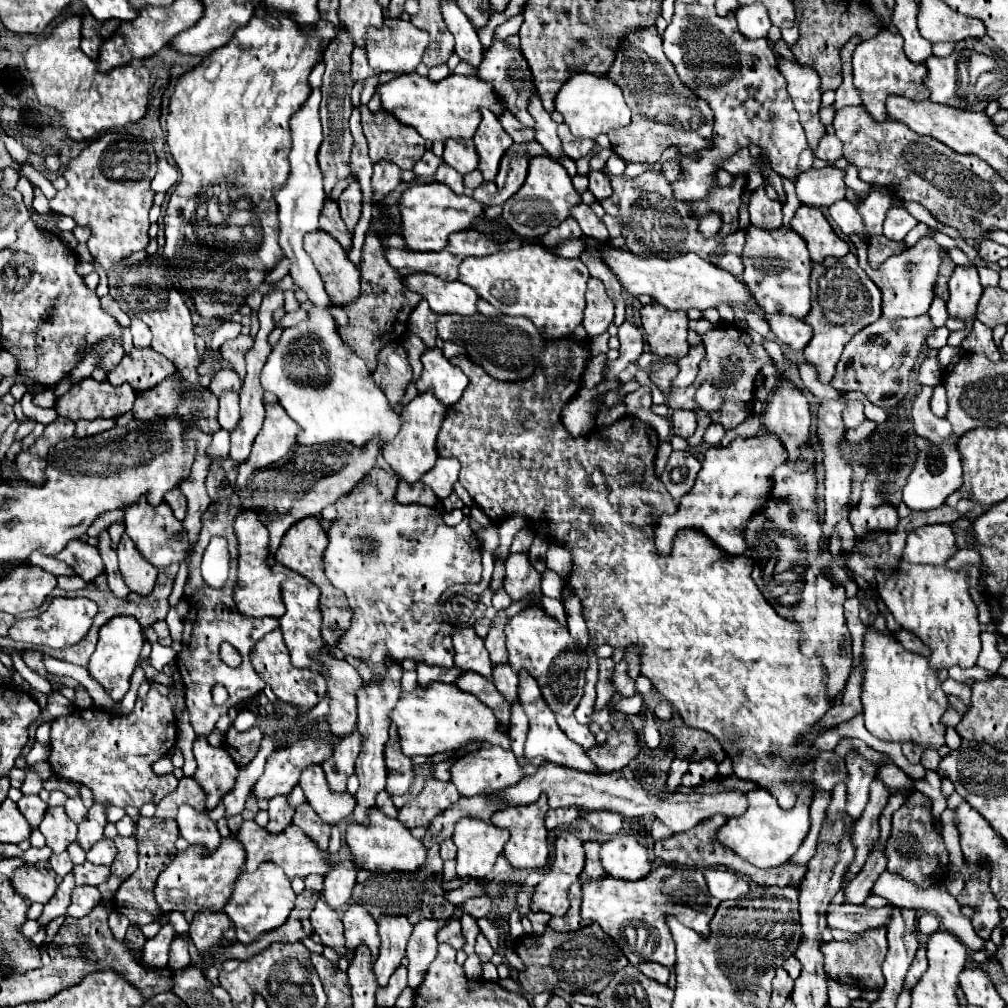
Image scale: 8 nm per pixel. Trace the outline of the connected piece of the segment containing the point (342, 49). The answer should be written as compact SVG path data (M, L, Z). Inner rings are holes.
M338 31L338 37L334 41L330 41L328 49L324 51L324 85L322 85L322 103L320 103L320 121L322 121L322 129L324 129L324 141L320 145L318 151L318 161L322 167L322 161L326 161L326 171L322 173L324 177L324 191L326 195L330 195L334 183L338 183L340 179L348 177L348 167L344 169L342 161L350 159L350 149L352 149L352 135L348 129L348 119L352 113L352 105L350 105L350 91L352 91L352 81L350 81L350 53L352 53L352 45L350 45L350 35L346 35L344 31Z

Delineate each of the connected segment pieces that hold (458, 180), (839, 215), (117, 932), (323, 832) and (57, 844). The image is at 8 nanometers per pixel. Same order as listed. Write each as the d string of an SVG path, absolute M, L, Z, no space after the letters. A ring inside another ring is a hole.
M442 163L434 177L436 177L438 183L443 183L446 187L450 187L456 195L462 195L462 193L464 193L463 176L450 167L450 165Z
M846 199L836 201L834 205L830 205L828 211L830 211L830 217L834 219L834 223L836 223L846 235L860 233L860 235L868 241L868 237L866 237L866 233L864 233L864 229L862 229L862 221L860 221L860 217L858 217L858 211L856 211L856 207L854 207L850 201L846 201Z
M112 913L108 919L108 927L110 927L116 941L124 941L128 925L130 925L130 921L126 921L126 917L122 917L122 913Z
M302 803L296 813L294 813L294 825L308 837L312 839L318 849L328 849L328 837L330 837L330 825L324 823L314 809L308 803Z
M52 807L46 811L44 821L40 823L40 833L46 837L46 845L52 853L62 853L72 841L76 841L76 823L70 821L62 807Z

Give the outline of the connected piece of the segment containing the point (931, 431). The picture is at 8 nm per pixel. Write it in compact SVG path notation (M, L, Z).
M922 387L922 391L916 395L916 399L912 403L914 433L918 437L928 437L930 441L942 441L952 435L952 425L950 425L950 421L940 419L932 413L932 409L930 409L932 393L934 393L932 387Z

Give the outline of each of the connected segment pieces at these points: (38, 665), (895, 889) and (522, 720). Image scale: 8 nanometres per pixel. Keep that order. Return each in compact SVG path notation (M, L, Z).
M24 651L22 653L22 659L24 659L24 663L32 669L32 671L36 671L36 673L40 673L42 677L46 677L48 675L48 671L46 671L46 667L44 667L44 655L40 653L40 651Z
M884 871L884 873L882 873L882 877L876 881L876 885L874 885L872 893L874 893L874 895L884 897L888 903L892 903L892 905L896 905L896 907L924 909L924 911L932 911L932 913L936 911L936 913L938 913L938 917L942 919L942 923L944 923L946 931L950 931L952 935L960 937L960 941L962 941L968 949L972 949L972 951L984 951L984 953L988 955L988 959L990 959L990 961L992 961L992 959L996 959L996 945L994 945L994 943L986 943L984 939L980 939L980 937L976 935L976 931L974 931L974 927L972 927L970 919L962 915L958 901L956 901L956 899L946 891L946 887L944 887L944 885L936 885L936 887L930 887L930 889L920 889L918 885L914 885L914 883L910 883L910 881L904 881L902 877L898 877L898 875L890 873L890 871Z
M520 703L512 705L512 721L510 721L510 747L514 751L516 757L524 757L524 741L526 741L526 733L528 733L528 717L522 711Z

